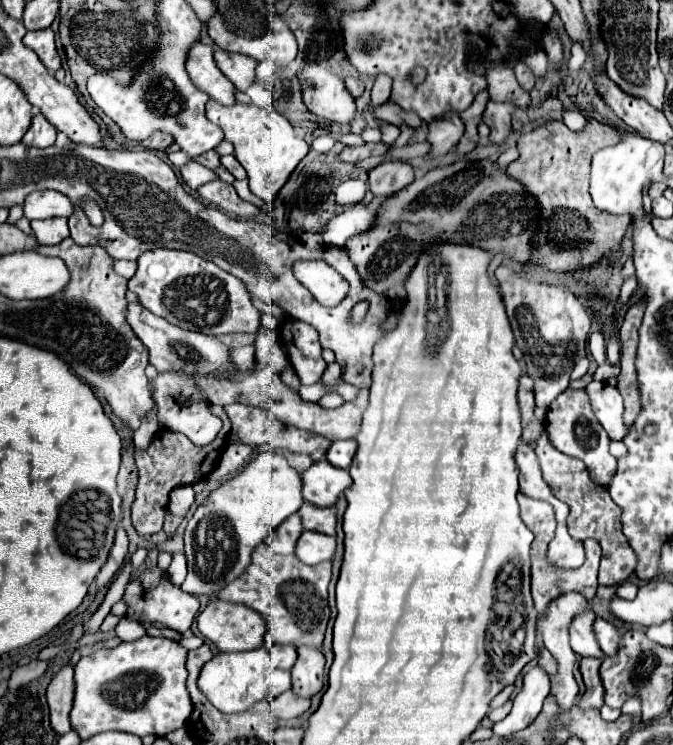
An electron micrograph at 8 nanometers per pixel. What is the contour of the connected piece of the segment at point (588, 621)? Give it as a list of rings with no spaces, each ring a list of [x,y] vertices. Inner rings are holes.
[[[584,611],[582,615],[574,617],[574,623],[570,625],[570,647],[582,657],[602,659],[604,653],[600,651],[598,641],[596,641],[594,631],[592,631],[594,619],[596,619],[594,611]]]

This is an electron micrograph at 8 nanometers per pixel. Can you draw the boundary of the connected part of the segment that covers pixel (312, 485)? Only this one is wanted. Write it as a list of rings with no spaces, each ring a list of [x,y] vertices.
[[[320,459],[312,463],[304,473],[304,499],[316,507],[332,507],[338,497],[352,485],[352,477],[346,469],[334,467],[330,461]]]

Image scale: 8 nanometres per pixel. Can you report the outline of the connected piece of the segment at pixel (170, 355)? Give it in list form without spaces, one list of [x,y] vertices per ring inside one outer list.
[[[140,303],[128,305],[128,323],[138,335],[138,339],[148,347],[150,351],[150,363],[158,369],[158,373],[174,371],[178,375],[190,375],[202,391],[206,391],[206,397],[214,405],[228,405],[228,403],[244,403],[254,405],[270,411],[276,419],[280,419],[286,425],[294,425],[298,429],[306,429],[318,435],[328,437],[330,441],[338,439],[354,439],[360,431],[362,413],[368,407],[368,391],[362,391],[358,399],[344,403],[338,409],[324,409],[318,403],[302,401],[300,395],[282,383],[280,375],[276,371],[270,371],[270,367],[260,367],[256,361],[254,369],[250,371],[238,371],[230,359],[230,347],[226,347],[218,337],[204,335],[198,331],[184,331],[166,319],[150,313]]]

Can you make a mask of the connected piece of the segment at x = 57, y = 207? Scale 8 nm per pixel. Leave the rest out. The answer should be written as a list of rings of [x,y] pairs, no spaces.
[[[34,191],[24,201],[24,217],[28,221],[34,219],[50,219],[50,217],[70,217],[74,205],[70,199],[58,191]]]

